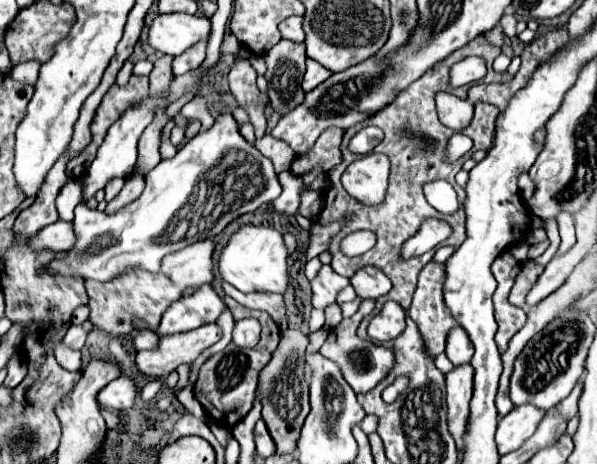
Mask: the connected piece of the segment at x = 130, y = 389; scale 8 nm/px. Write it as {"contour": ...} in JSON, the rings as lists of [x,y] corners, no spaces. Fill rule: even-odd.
{"contour":[[[121,376],[121,378],[109,382],[97,398],[105,408],[129,410],[129,408],[133,408],[137,394],[139,394],[139,388],[137,388],[135,380],[129,376]]]}

